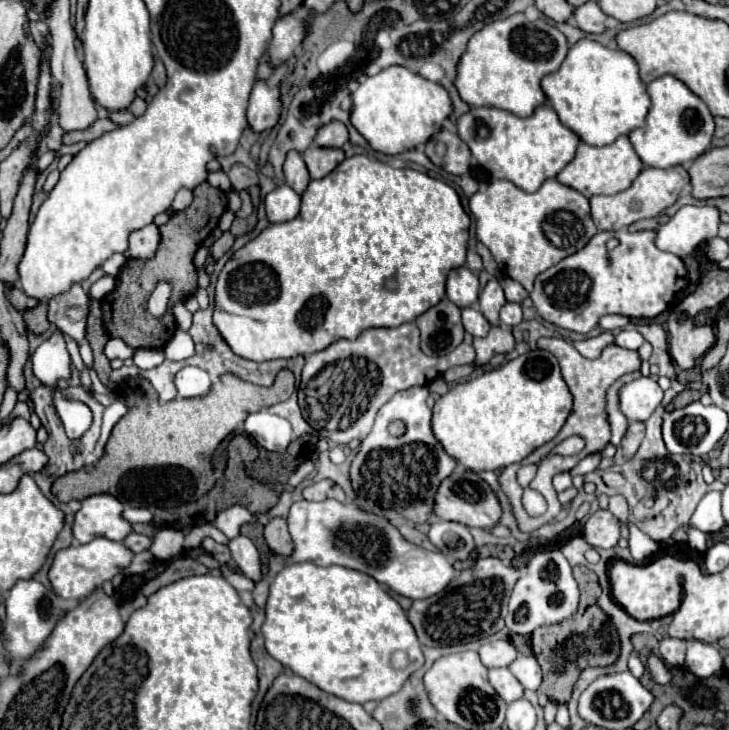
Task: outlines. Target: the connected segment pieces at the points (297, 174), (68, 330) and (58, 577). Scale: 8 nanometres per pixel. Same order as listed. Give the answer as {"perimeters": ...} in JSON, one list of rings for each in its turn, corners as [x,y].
{"perimeters":[[[[290,150],[288,152],[286,162],[284,162],[284,174],[286,174],[288,186],[292,190],[296,190],[298,194],[302,194],[308,188],[310,174],[308,174],[306,162],[304,162],[304,158],[302,158],[300,152],[296,152],[296,150]]],[[[74,284],[70,292],[48,300],[48,320],[66,336],[76,340],[84,364],[92,366],[92,348],[86,340],[88,306],[90,296],[82,290],[80,284]]],[[[94,538],[88,544],[70,546],[70,548],[60,550],[54,556],[48,576],[50,576],[52,588],[58,596],[62,596],[66,600],[84,600],[84,598],[88,598],[88,594],[102,588],[104,582],[112,580],[116,574],[122,574],[130,566],[132,556],[134,556],[132,550],[126,548],[122,542],[114,542],[108,538]]]]}

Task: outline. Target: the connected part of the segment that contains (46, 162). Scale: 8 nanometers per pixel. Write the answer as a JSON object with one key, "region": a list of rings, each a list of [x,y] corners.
{"region":[[[55,151],[41,153],[34,163],[36,170],[38,170],[38,174],[42,173],[53,162],[55,157]]]}

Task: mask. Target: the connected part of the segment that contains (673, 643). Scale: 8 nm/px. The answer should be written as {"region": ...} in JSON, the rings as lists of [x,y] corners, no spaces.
{"region":[[[662,638],[660,642],[660,658],[670,666],[678,668],[686,662],[686,642],[680,638]]]}

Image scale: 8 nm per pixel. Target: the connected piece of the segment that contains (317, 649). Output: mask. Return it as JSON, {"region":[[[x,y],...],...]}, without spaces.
{"region":[[[312,562],[286,566],[270,584],[262,634],[268,654],[280,664],[320,686],[324,692],[356,704],[384,700],[396,694],[410,674],[424,666],[422,646],[402,606],[370,574],[344,566],[322,568]]]}

